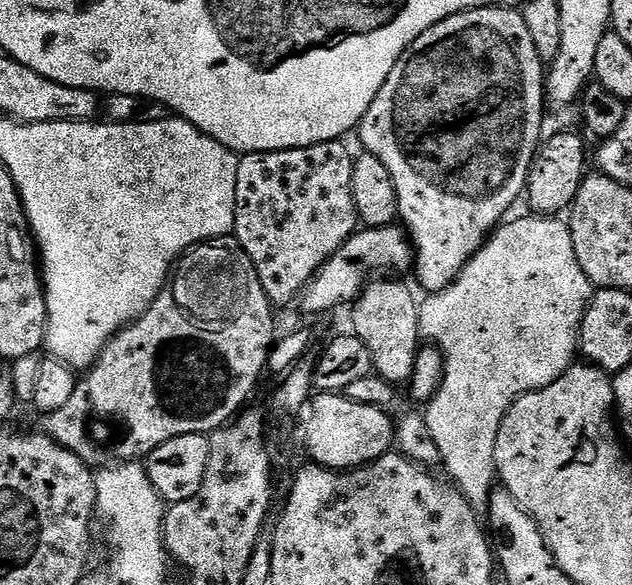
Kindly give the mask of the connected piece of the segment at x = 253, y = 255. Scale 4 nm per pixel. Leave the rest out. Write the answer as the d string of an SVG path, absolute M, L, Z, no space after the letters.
M343 139L327 140L314 146L305 148L287 148L277 152L249 152L240 156L238 166L238 190L236 191L236 226L234 235L237 242L246 250L250 262L254 264L254 270L258 274L258 282L262 282L262 290L266 290L266 298L273 306L288 304L292 299L299 297L304 288L311 282L316 271L331 258L331 256L343 246L348 237L357 231L356 207L354 206L354 194L352 193L352 162L353 153L348 153Z

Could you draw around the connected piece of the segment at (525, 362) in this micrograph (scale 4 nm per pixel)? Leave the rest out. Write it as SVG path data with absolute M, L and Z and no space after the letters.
M527 214L521 220L509 219L501 223L496 231L484 241L484 247L473 254L468 265L458 274L458 278L450 286L446 286L440 292L425 295L419 301L420 310L420 335L429 345L435 346L444 358L444 373L440 386L431 400L427 401L422 418L430 430L430 438L434 446L438 446L440 464L448 471L447 479L455 488L464 495L468 505L474 510L484 510L488 506L488 498L492 493L494 481L497 479L496 463L494 462L494 446L498 442L498 430L502 426L502 418L510 410L510 406L519 396L525 396L527 392L537 392L550 382L562 378L565 370L572 367L578 356L578 341L580 339L580 323L584 312L588 308L588 302L592 299L594 285L588 281L582 266L578 266L578 258L574 254L574 242L570 238L570 230L563 219L542 216L539 214Z

